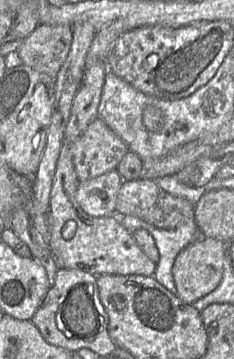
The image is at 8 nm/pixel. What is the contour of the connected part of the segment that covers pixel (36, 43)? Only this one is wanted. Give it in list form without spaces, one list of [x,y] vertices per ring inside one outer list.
[[[39,24],[24,38],[17,52],[22,65],[56,78],[70,52],[72,39],[71,25]]]

